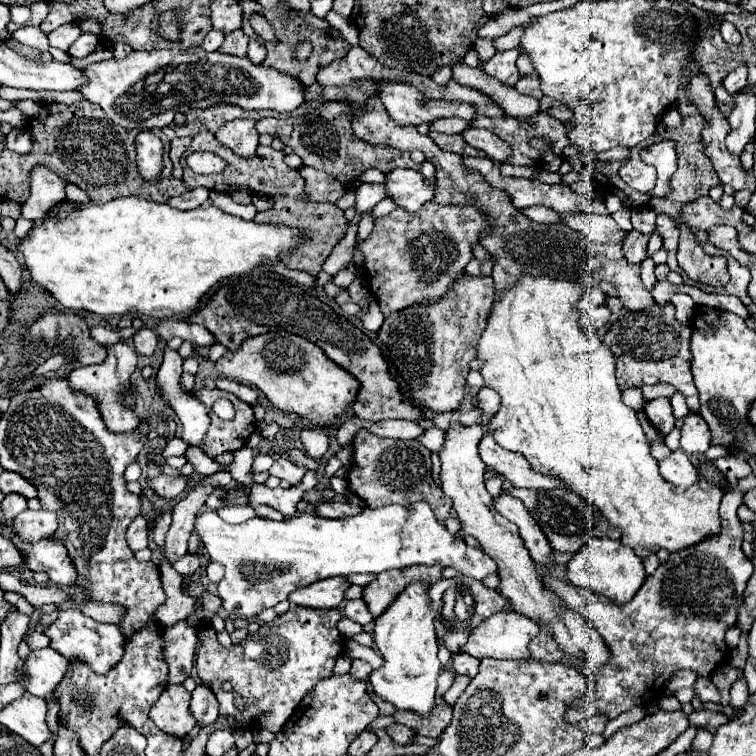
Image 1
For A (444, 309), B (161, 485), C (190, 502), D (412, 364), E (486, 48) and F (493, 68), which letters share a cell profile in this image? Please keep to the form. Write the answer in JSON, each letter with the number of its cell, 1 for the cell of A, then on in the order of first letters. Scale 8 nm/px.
{"A":1,"B":2,"C":3,"D":1,"E":4,"F":5}

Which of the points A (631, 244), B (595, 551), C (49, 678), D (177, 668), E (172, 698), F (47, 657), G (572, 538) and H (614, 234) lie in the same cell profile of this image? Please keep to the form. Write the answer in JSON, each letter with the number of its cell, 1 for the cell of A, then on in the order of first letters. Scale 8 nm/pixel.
{"A":1,"B":2,"C":3,"D":4,"E":5,"F":3,"G":6,"H":7}

